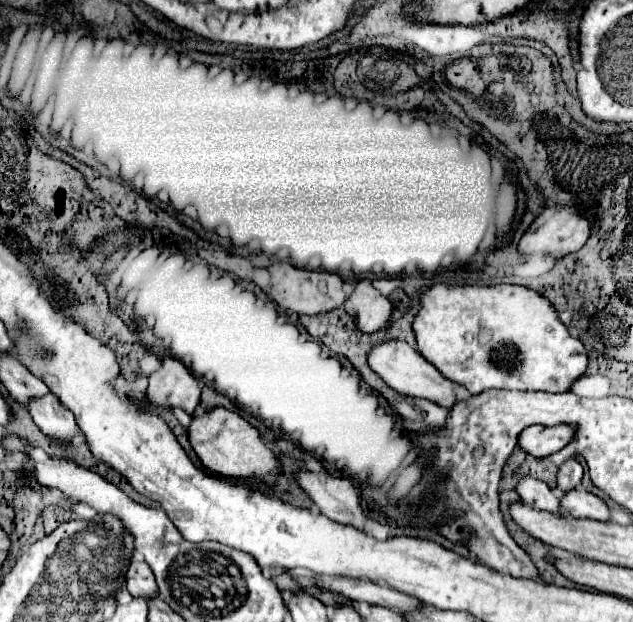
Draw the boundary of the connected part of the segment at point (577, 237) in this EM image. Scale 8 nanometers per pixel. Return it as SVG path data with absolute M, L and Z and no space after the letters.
M549 206L547 210L541 212L541 216L533 222L533 226L525 232L525 236L519 242L519 250L525 254L535 254L535 252L549 252L555 258L561 258L569 252L577 252L591 236L591 218L583 216L573 206Z

